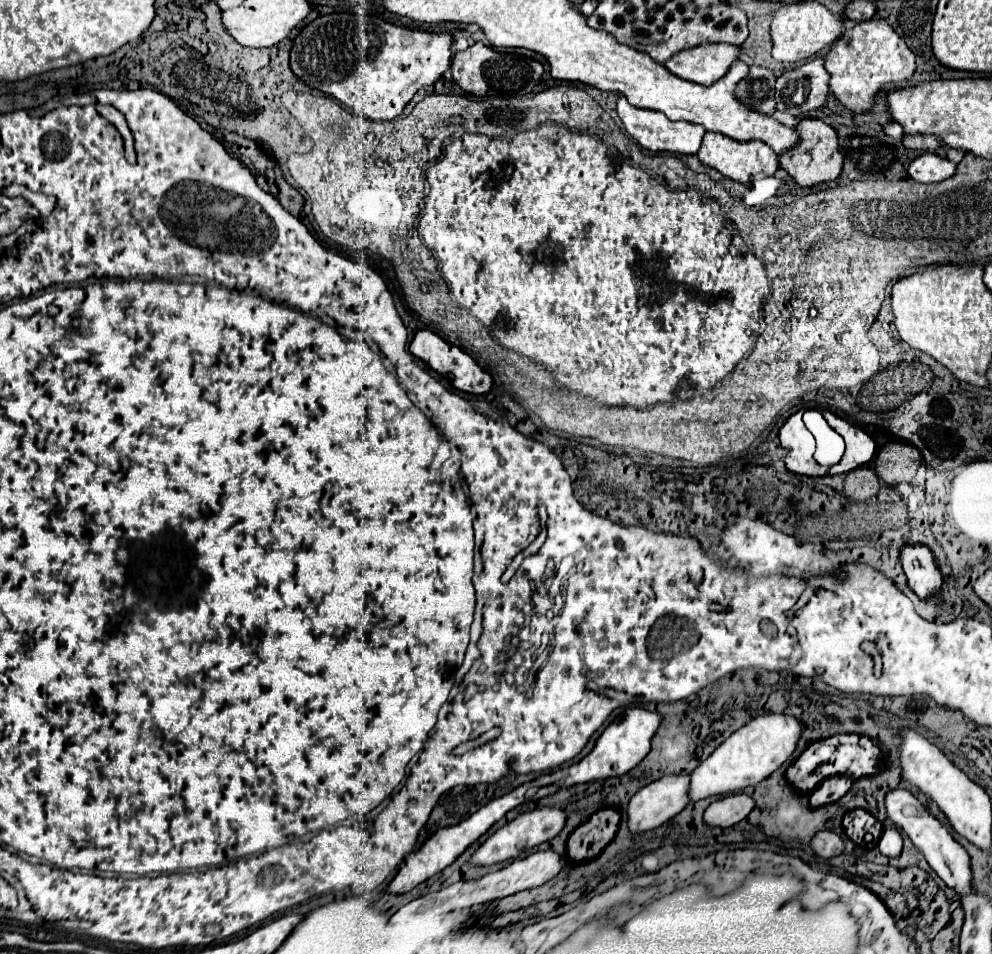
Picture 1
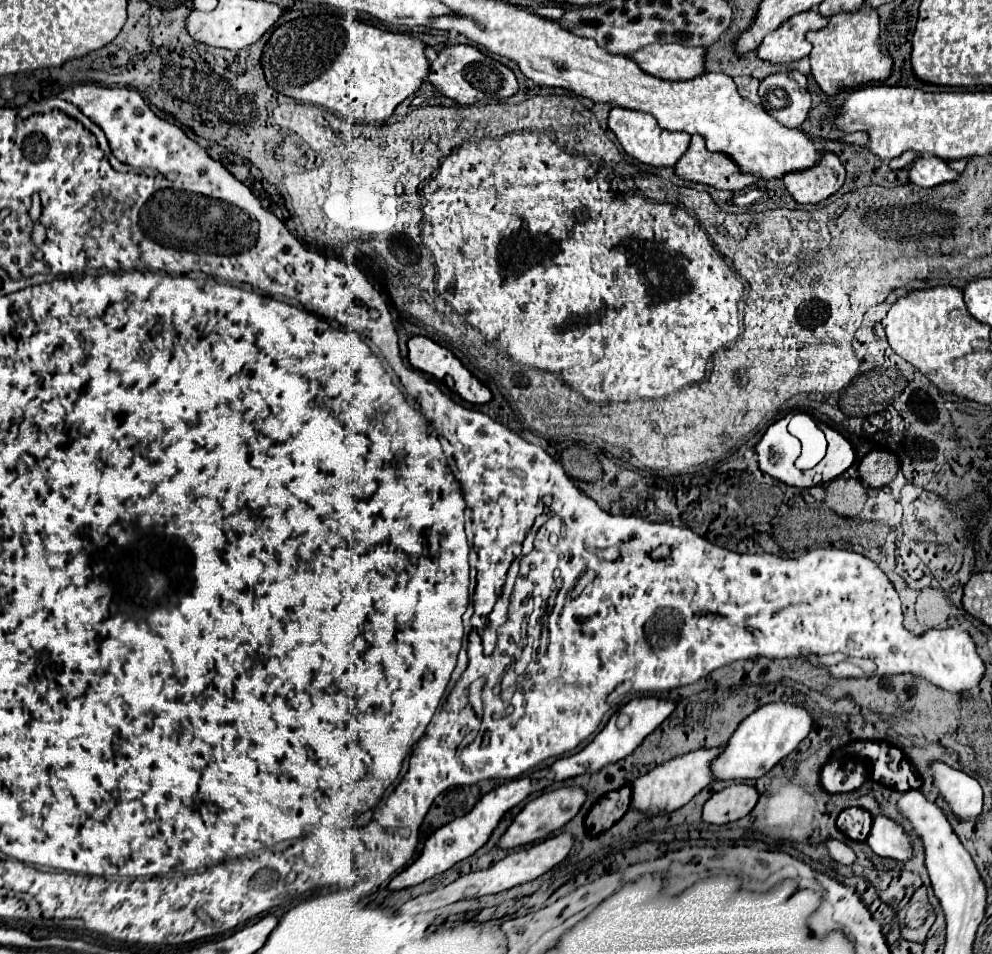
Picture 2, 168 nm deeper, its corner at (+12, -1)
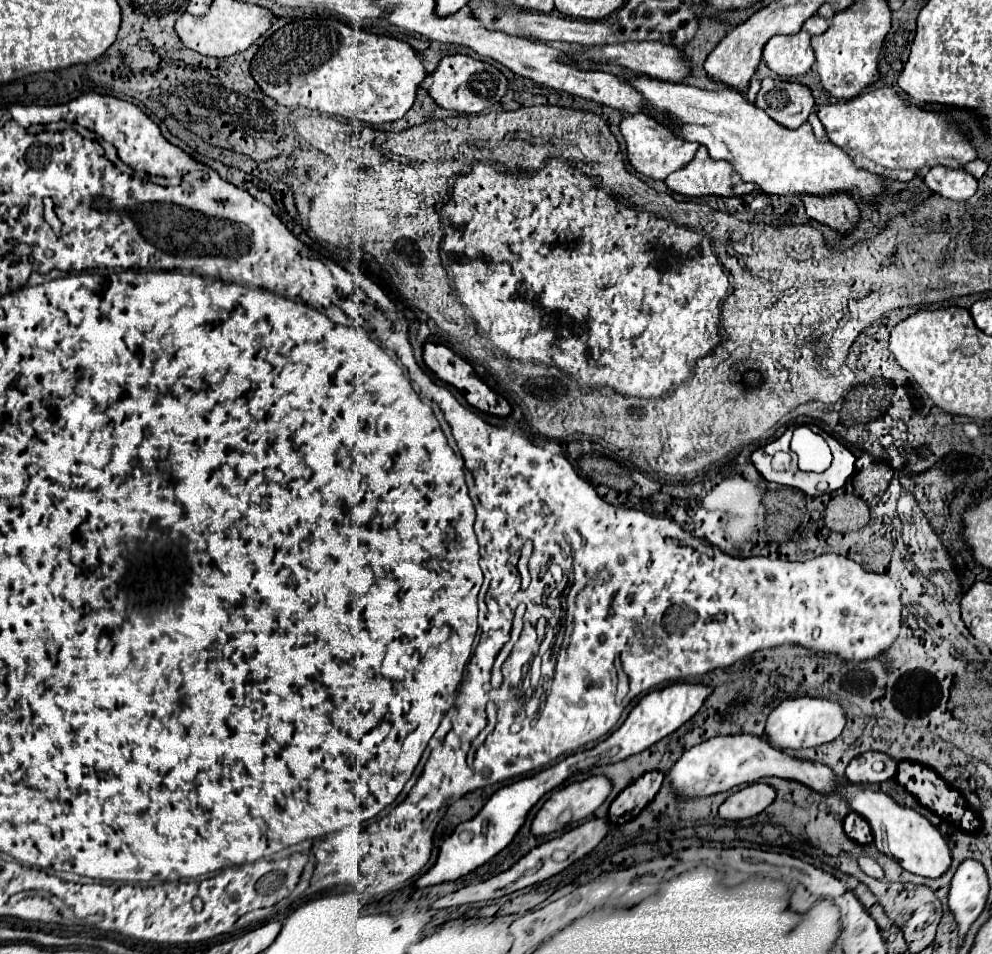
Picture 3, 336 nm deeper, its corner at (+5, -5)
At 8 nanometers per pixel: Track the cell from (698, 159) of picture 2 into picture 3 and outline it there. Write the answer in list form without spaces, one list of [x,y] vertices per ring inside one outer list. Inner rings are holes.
[[[703,145],[689,165],[671,173],[665,183],[675,193],[687,197],[703,197],[703,195],[745,195],[755,189],[753,183],[743,183],[741,177],[727,161],[715,161],[709,157]]]

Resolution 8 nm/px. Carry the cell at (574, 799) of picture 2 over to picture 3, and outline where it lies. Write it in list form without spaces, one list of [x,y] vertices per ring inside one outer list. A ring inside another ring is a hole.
[[[589,777],[585,781],[579,783],[569,783],[565,787],[561,787],[559,791],[551,793],[551,797],[543,803],[543,807],[537,811],[533,823],[531,823],[531,835],[533,837],[543,837],[543,835],[551,835],[555,831],[563,831],[567,825],[579,823],[583,819],[587,819],[589,815],[595,813],[595,809],[607,799],[607,795],[611,793],[611,783],[607,777]]]

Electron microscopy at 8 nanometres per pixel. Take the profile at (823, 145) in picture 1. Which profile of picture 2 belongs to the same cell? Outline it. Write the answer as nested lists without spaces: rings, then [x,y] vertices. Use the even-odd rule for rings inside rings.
[[[824,151],[824,161],[808,173],[790,173],[784,177],[786,189],[800,205],[816,205],[834,195],[844,185],[844,165],[834,153]]]

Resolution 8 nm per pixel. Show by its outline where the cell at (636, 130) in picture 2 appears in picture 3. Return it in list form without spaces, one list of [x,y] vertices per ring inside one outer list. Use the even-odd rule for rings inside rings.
[[[645,113],[627,115],[627,117],[621,121],[621,133],[623,133],[625,145],[627,145],[629,163],[631,163],[639,173],[643,173],[645,177],[651,177],[651,179],[667,179],[669,173],[685,167],[685,165],[695,157],[695,153],[697,153],[697,149],[699,149],[699,145],[675,137],[667,127],[659,125],[655,119],[647,117]]]

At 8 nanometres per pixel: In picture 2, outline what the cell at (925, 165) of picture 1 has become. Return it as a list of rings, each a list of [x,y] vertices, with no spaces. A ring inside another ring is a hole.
[[[932,155],[916,159],[910,169],[910,181],[918,187],[936,187],[958,179],[960,179],[958,171],[950,169],[946,161],[940,161],[938,157],[932,157]]]

